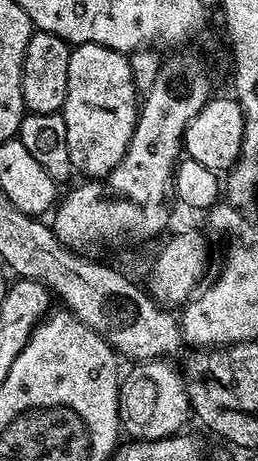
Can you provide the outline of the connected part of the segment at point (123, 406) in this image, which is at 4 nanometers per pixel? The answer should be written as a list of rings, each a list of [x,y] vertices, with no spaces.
[[[165,358],[152,359],[139,362],[130,371],[130,376],[123,378],[118,392],[118,417],[120,427],[123,432],[126,431],[131,440],[141,441],[143,439],[166,439],[170,435],[179,434],[186,422],[191,422],[192,412],[190,409],[190,397],[186,392],[187,382],[181,370],[177,371],[173,367],[173,362]]]

